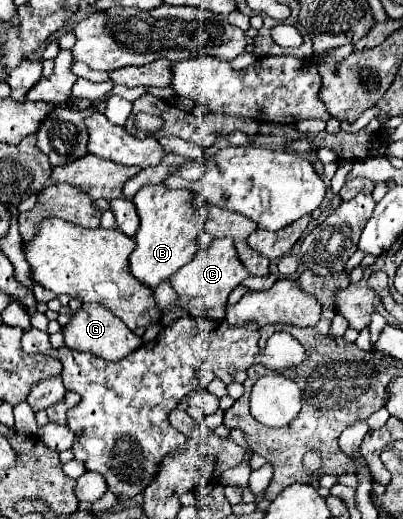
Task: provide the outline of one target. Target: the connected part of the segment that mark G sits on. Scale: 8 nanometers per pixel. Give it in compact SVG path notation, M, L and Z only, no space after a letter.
M83 304L83 308L71 318L71 322L63 328L65 344L79 352L91 352L107 362L119 362L123 356L131 354L131 350L137 350L143 342L139 336L135 336L119 318L111 314L101 304Z

